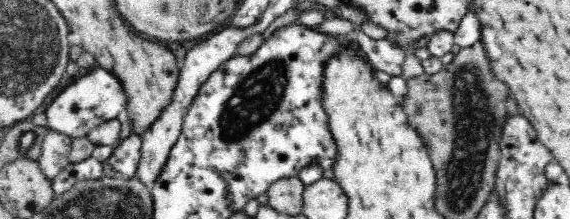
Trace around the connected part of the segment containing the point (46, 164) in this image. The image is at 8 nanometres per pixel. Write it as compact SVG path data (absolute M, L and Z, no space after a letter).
M48 128L37 163L49 179L53 179L68 163L72 137Z

